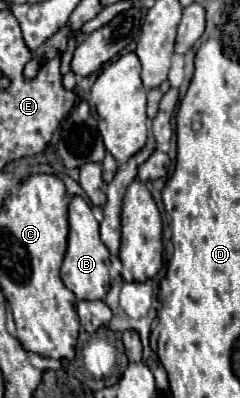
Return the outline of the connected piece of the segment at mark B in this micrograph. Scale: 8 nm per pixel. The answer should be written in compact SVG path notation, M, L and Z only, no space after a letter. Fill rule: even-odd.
M78 195L72 197L70 201L68 219L70 219L70 235L68 235L68 251L62 265L62 281L76 295L76 299L88 299L88 301L104 299L110 289L110 279L108 279L110 253L108 247L100 241L98 221L94 219L88 203Z

